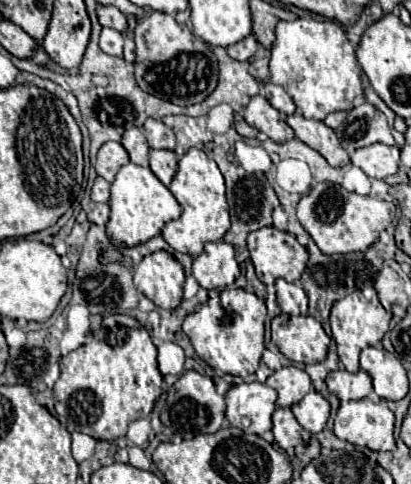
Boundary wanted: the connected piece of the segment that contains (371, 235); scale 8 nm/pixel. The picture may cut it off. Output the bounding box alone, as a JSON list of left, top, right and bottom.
[297,182,395,254]

